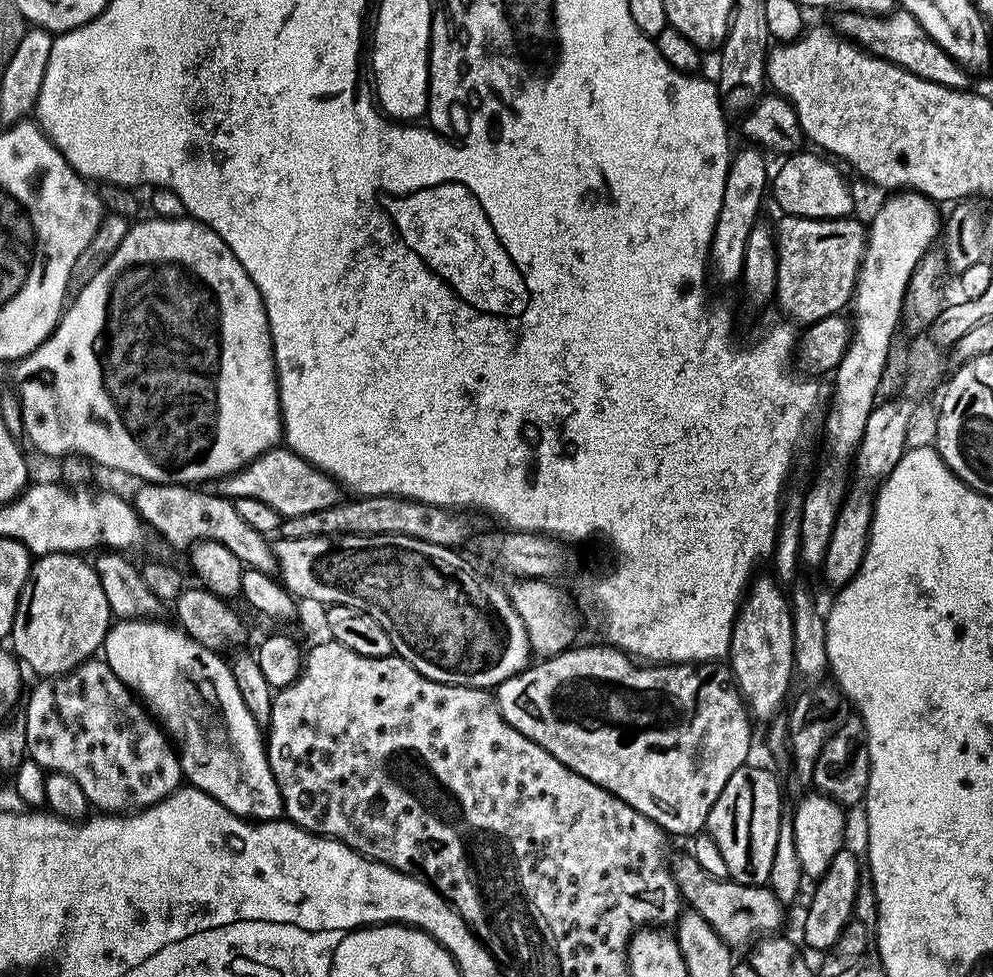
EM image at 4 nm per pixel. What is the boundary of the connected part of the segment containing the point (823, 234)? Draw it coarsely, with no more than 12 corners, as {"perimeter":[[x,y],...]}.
{"perimeter":[[779,217],[775,303],[843,313],[868,245],[856,218]]}

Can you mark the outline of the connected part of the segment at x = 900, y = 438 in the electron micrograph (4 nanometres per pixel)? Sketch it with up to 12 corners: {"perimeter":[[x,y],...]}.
{"perimeter":[[885,399],[866,418],[856,485],[836,515],[822,565],[835,586],[862,566],[874,493],[909,443],[910,401]]}

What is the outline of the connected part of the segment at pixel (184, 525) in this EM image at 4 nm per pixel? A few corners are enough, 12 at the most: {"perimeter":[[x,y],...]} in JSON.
{"perimeter":[[145,483],[132,505],[174,548],[220,542],[273,575],[269,539],[233,501],[182,484]]}

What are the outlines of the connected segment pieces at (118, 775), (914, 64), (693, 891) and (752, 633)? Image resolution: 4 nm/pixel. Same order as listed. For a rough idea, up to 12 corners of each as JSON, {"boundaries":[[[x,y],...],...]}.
{"boundaries":[[[110,670],[40,678],[27,759],[93,809],[181,787],[177,749]],[[841,11],[840,35],[926,82],[969,87],[908,12]],[[691,854],[671,865],[681,901],[729,948],[781,931],[767,886],[706,874]],[[771,575],[751,581],[726,657],[751,719],[794,681],[792,610]]]}

